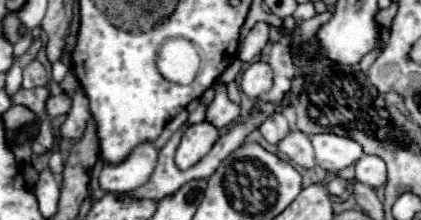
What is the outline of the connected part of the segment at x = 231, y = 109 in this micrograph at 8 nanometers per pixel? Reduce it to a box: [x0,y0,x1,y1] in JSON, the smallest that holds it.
[207,82,241,128]

